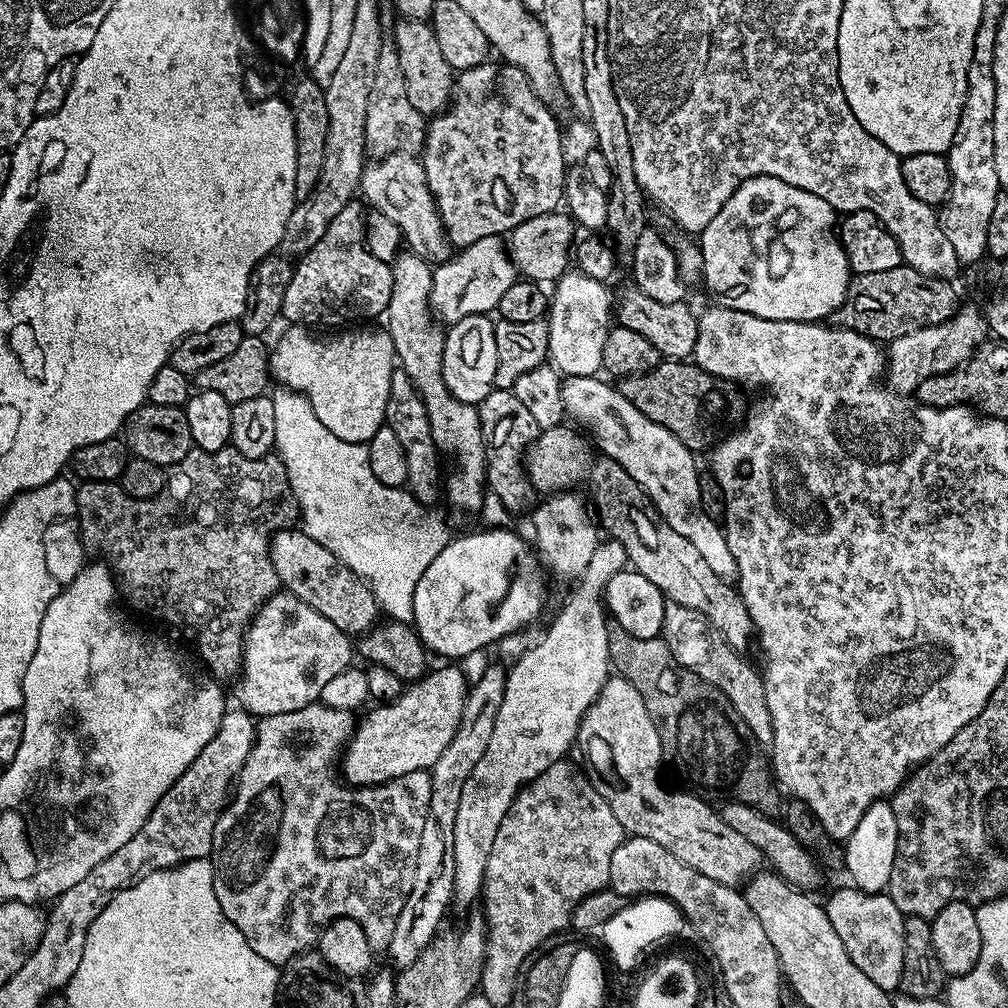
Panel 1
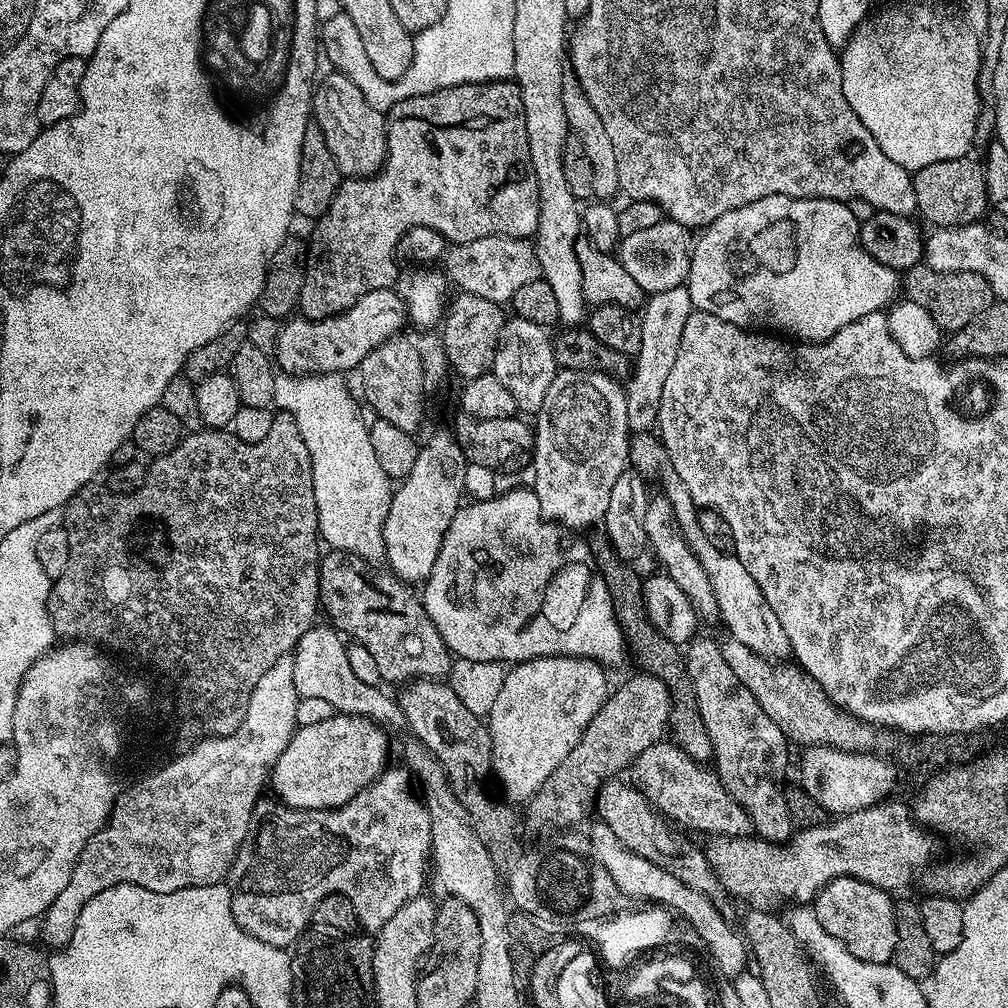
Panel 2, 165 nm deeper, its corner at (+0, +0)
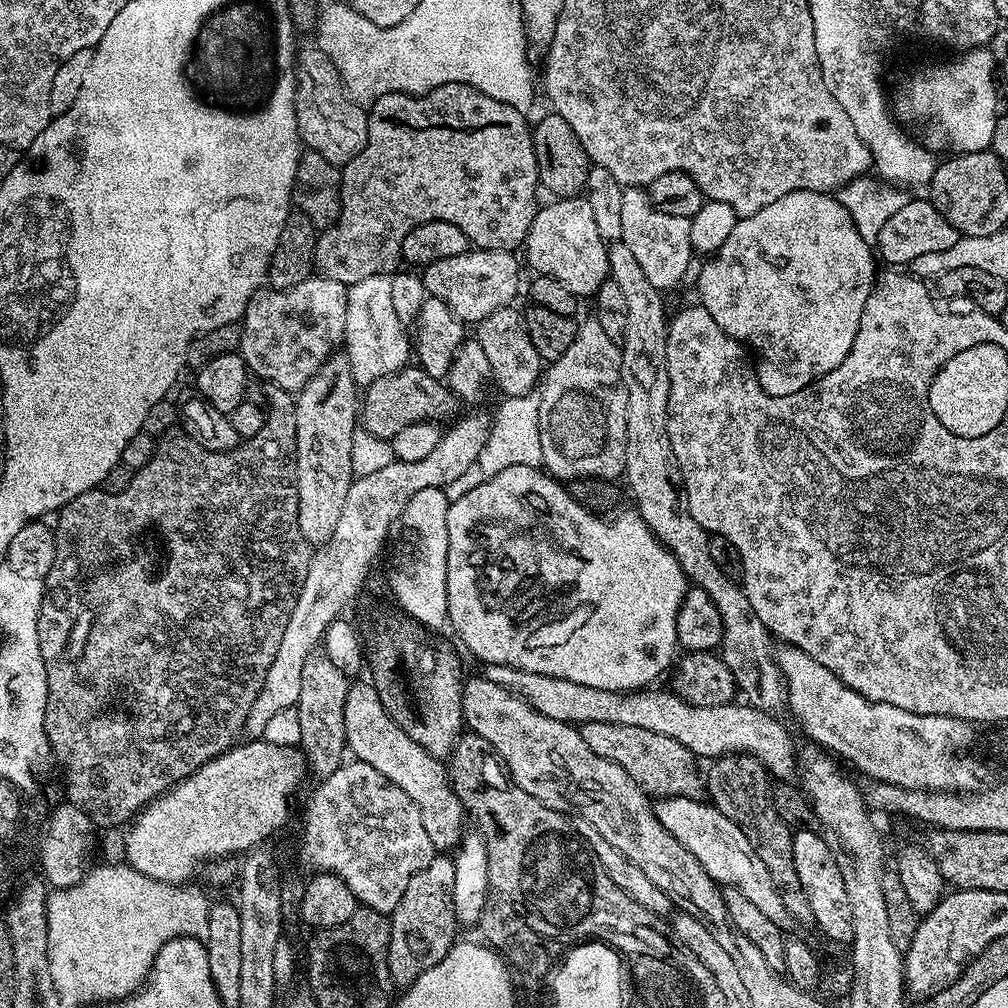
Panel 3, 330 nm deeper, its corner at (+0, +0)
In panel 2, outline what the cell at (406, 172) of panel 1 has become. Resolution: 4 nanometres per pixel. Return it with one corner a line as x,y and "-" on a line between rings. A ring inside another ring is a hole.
335,70
329,73
329,76
324,81
321,79
314,88
314,122
322,130
326,146
330,146
330,154
334,154
334,162
341,177
377,175
384,166
384,159
388,157
388,126
385,113
374,110
374,106
370,106
366,98
362,98
362,90
358,90
358,86
350,82
350,78
341,76

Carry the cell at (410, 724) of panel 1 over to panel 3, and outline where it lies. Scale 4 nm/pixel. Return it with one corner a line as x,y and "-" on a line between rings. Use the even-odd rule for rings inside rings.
262,738
247,742
249,744
237,743
221,756
215,756
136,813
130,826
130,839
127,837
124,842
125,853
130,853
131,868
162,884
184,886
191,881
188,879
195,874
201,858
232,856
234,852
247,854
263,845
271,832
278,831
287,822
292,795
299,790
304,774
306,776
304,753
299,747
274,746

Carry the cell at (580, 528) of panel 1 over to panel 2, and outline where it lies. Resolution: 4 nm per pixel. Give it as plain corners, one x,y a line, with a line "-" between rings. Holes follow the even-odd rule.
590,370
557,371
546,402
534,416
534,447
530,460
536,463
534,491
549,520
573,530
591,529
603,521
609,509
614,482
630,464
630,431
627,422
625,385
617,377

